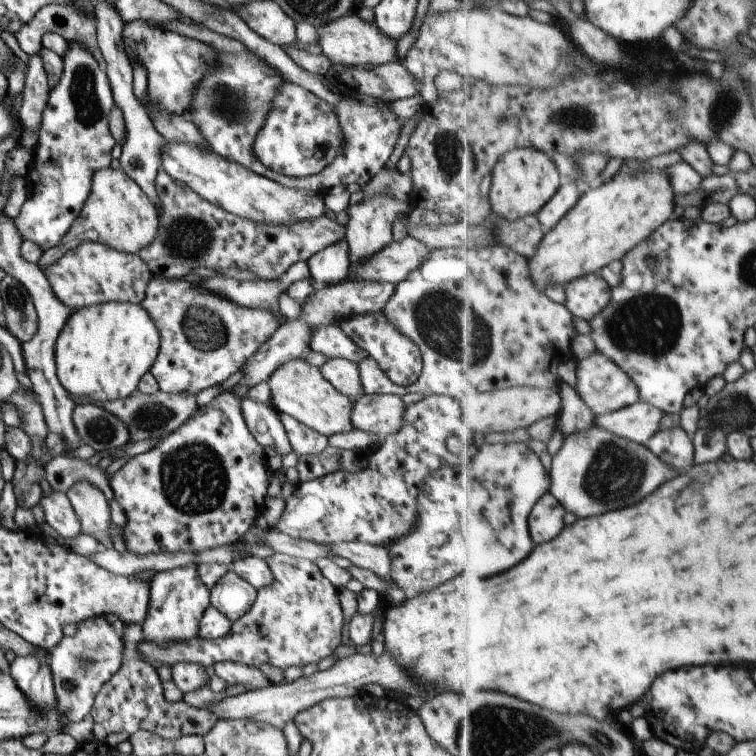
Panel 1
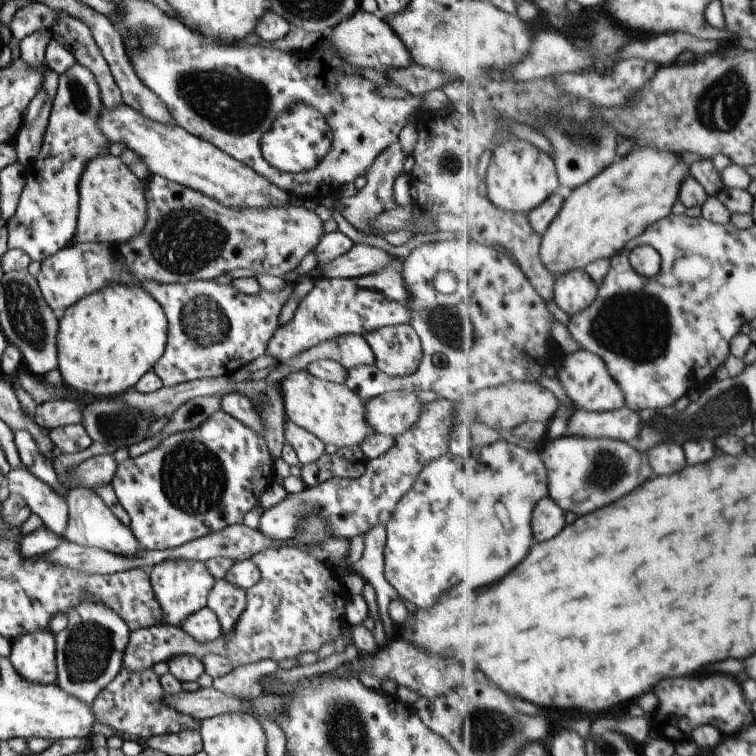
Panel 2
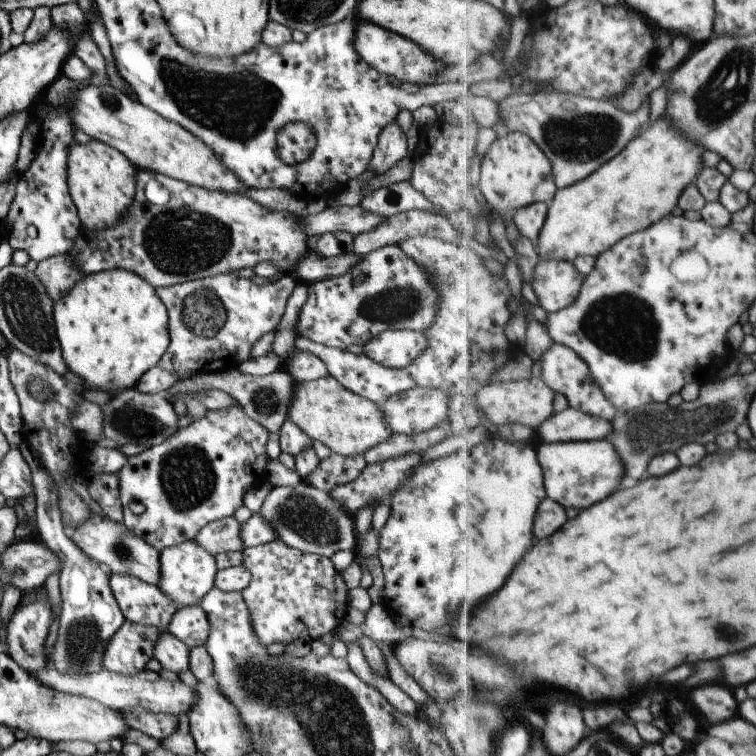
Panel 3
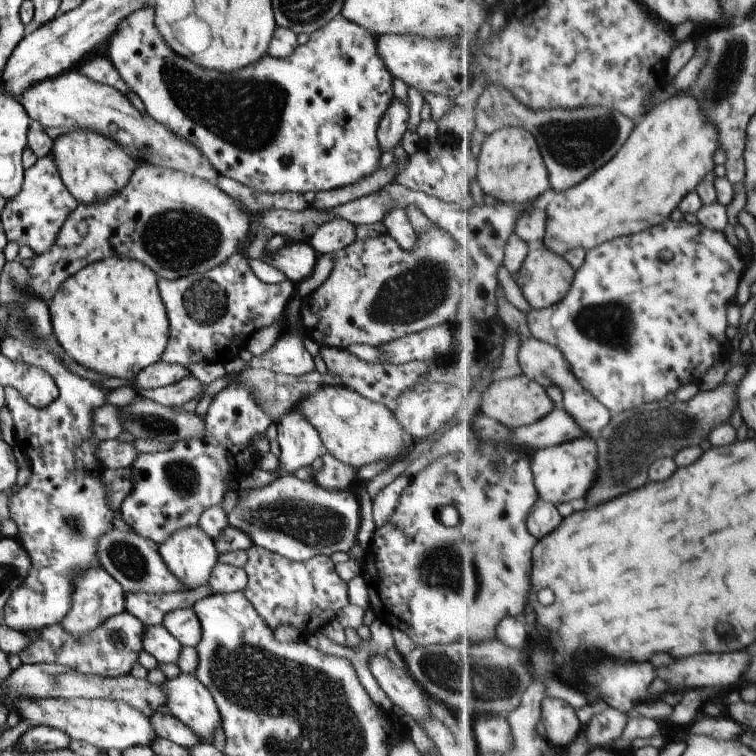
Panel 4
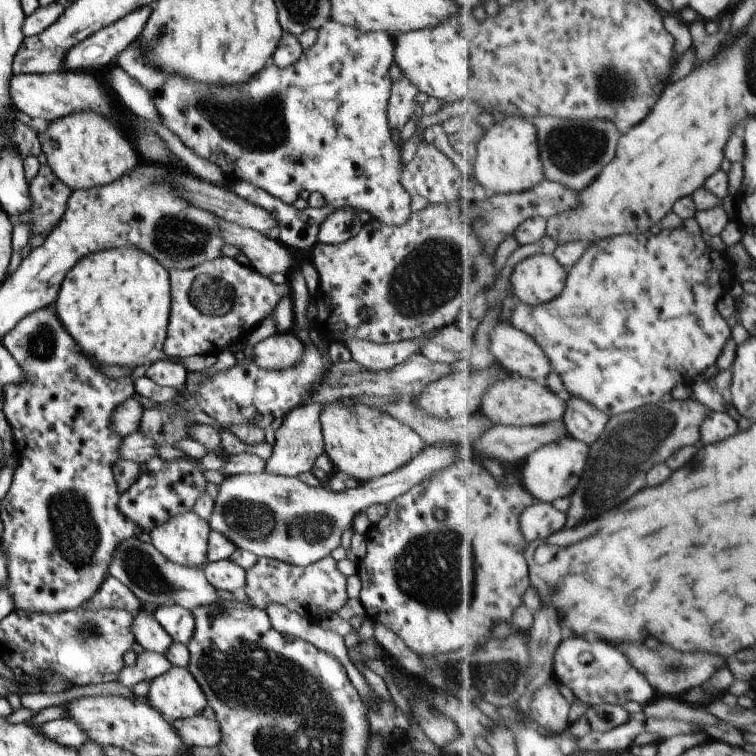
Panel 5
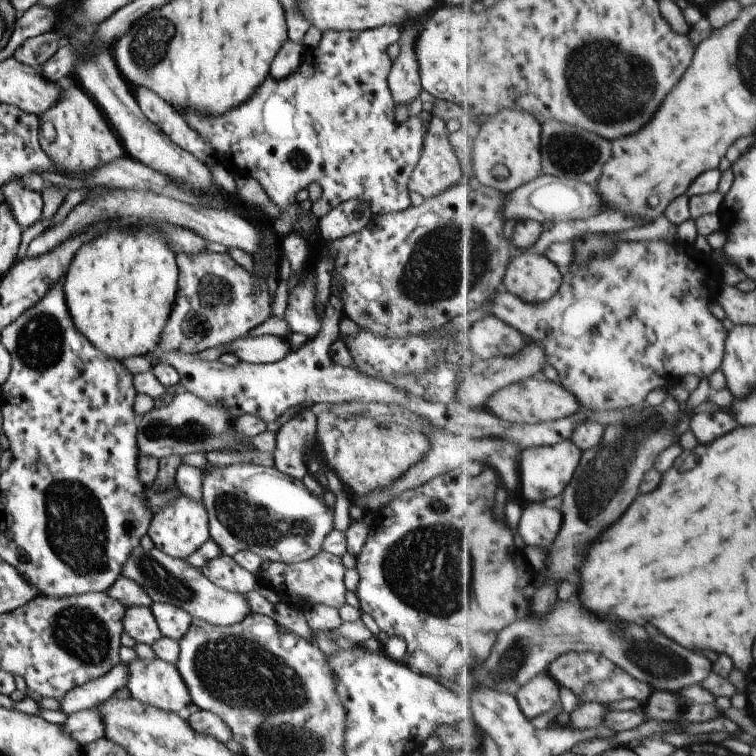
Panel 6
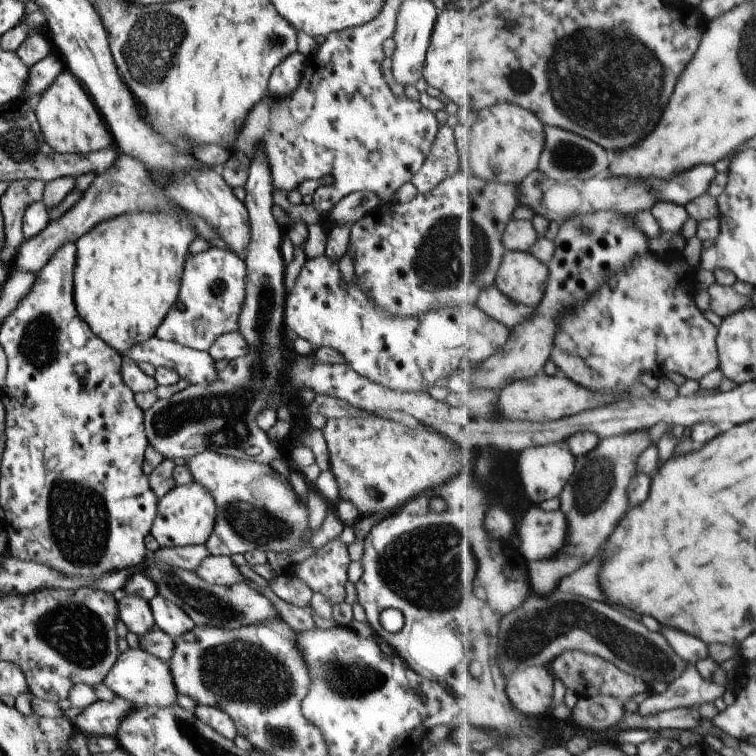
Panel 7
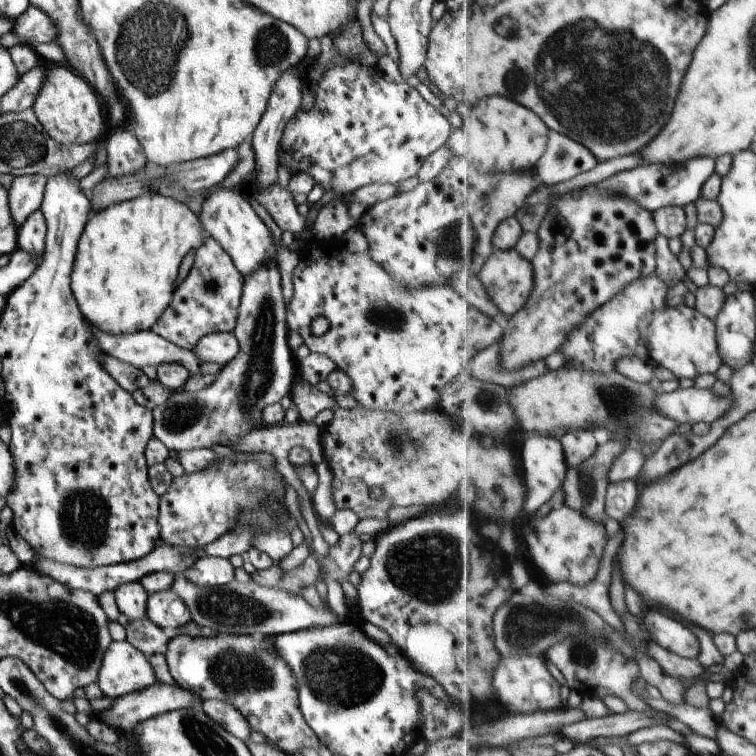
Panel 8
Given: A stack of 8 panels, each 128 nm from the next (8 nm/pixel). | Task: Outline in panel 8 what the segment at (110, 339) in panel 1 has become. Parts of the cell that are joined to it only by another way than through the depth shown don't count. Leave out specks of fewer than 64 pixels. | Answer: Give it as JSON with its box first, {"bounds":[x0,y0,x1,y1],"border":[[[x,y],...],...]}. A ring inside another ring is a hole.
{"bounds":[70,194,207,336],"border":[[[141,194],[135,200],[90,213],[77,241],[70,274],[71,294],[82,316],[97,330],[113,336],[150,330],[171,302],[181,259],[189,250],[199,248],[207,237],[199,219],[186,205],[159,198],[159,194]]]}

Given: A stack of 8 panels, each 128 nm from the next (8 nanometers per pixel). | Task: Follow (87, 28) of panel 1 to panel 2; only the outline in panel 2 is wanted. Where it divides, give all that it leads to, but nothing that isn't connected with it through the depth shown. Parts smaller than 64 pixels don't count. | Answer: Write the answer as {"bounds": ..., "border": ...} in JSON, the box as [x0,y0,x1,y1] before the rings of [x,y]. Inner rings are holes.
{"bounds":[8,3,57,42],"border":[[[27,3],[13,14],[8,29],[10,34],[21,42],[25,36],[31,36],[35,30],[49,32],[55,20],[57,12],[52,8],[39,3]]]}

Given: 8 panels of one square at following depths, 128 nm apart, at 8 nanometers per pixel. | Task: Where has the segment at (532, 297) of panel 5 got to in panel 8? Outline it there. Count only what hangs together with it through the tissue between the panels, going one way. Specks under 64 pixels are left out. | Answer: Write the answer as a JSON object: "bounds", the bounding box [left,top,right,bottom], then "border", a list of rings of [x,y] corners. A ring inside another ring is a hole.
{"bounds":[478,249,536,321],"border":[[[515,249],[493,252],[493,256],[489,256],[485,262],[485,268],[479,272],[478,278],[483,282],[495,306],[501,308],[505,321],[515,316],[528,303],[536,287],[536,272],[532,261],[521,256]]]}

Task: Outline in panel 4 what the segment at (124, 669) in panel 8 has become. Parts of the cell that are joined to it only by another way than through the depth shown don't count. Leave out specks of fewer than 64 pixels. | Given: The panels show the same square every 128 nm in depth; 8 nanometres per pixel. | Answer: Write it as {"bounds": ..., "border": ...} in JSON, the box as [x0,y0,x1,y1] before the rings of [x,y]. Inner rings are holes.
{"bounds":[160,673,220,743],"border":[[[180,673],[176,678],[165,679],[160,690],[169,715],[193,730],[201,742],[211,743],[220,717],[208,689],[193,675]]]}

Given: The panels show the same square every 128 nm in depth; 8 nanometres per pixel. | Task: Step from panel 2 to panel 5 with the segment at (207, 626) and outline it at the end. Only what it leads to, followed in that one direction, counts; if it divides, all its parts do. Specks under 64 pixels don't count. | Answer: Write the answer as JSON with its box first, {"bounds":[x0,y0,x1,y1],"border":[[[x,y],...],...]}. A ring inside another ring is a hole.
{"bounds":[152,605,194,645],"border":[[[178,605],[159,606],[152,616],[173,643],[185,645],[191,639],[194,623],[192,615],[185,608]]]}

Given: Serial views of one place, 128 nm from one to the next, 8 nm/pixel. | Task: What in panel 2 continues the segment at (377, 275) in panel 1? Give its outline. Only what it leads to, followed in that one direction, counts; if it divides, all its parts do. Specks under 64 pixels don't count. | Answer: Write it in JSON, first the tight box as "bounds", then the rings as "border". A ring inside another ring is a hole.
{"bounds":[314,243,399,279],"border":[[[353,243],[349,252],[339,256],[333,262],[316,266],[314,276],[331,279],[351,279],[369,276],[389,266],[393,260],[399,260],[384,250],[364,243]]]}

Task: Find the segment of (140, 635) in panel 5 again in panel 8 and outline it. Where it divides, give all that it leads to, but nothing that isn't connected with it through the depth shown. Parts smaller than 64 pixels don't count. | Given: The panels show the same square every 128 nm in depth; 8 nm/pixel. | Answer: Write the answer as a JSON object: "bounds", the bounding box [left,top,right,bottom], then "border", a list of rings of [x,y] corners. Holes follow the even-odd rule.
{"bounds":[113,582,147,620],"border":[[[138,582],[117,586],[113,591],[114,601],[118,611],[127,620],[139,620],[146,617],[147,593]]]}

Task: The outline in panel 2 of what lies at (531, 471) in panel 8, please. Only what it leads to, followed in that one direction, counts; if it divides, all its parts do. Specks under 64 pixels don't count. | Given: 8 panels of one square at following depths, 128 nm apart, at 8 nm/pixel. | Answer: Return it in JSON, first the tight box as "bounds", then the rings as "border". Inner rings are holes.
{"bounds":[542,435,651,514],"border":[[[563,435],[553,442],[542,445],[542,459],[548,468],[550,496],[563,508],[575,514],[595,512],[617,498],[629,494],[637,486],[641,486],[651,474],[651,462],[647,453],[641,453],[638,448],[623,440],[611,438],[589,438],[589,436]]]}

